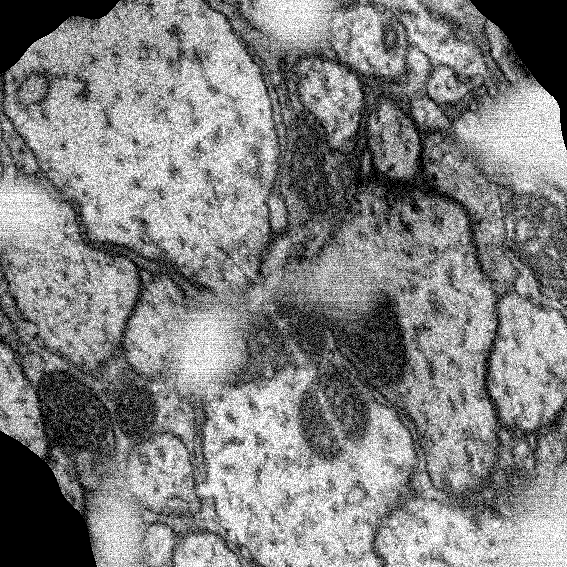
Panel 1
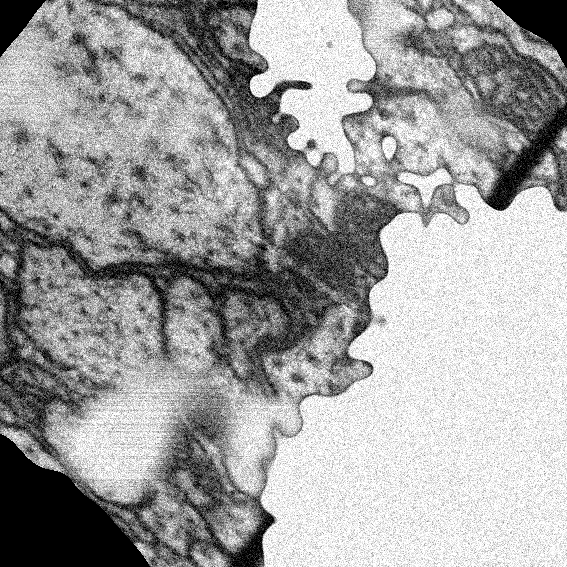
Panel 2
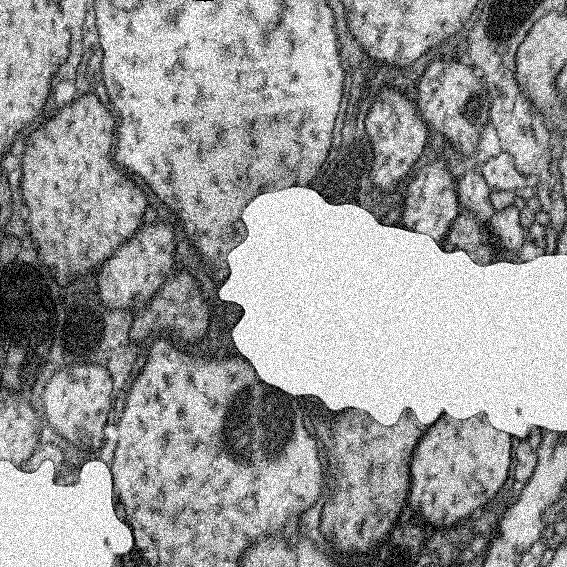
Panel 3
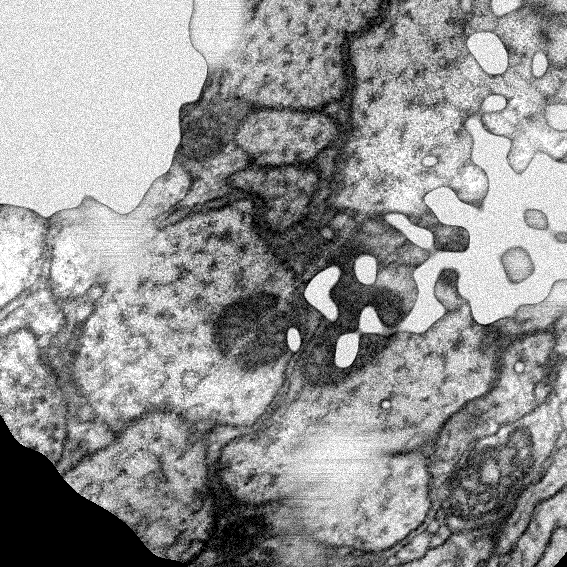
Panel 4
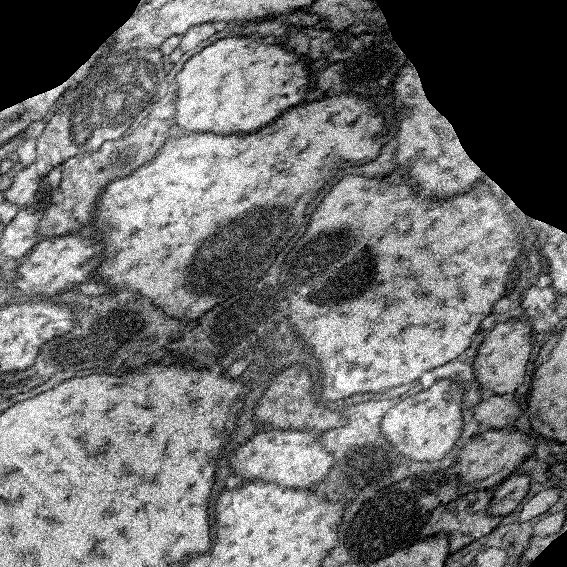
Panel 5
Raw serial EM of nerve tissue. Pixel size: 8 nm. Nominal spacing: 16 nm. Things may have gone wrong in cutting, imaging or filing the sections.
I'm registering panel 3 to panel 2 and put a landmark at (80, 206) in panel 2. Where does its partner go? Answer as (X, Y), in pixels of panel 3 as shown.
(156, 107)

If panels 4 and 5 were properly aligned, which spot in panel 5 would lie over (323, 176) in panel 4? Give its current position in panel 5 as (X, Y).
(248, 415)

